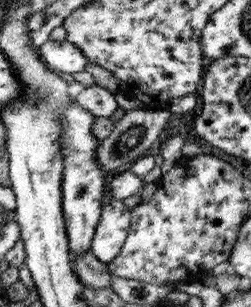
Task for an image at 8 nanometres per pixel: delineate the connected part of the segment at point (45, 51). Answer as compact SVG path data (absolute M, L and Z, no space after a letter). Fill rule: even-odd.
M49 39L45 44L39 46L39 52L41 53L40 58L55 71L75 74L75 72L85 70L88 63L83 51L67 39L62 42Z

